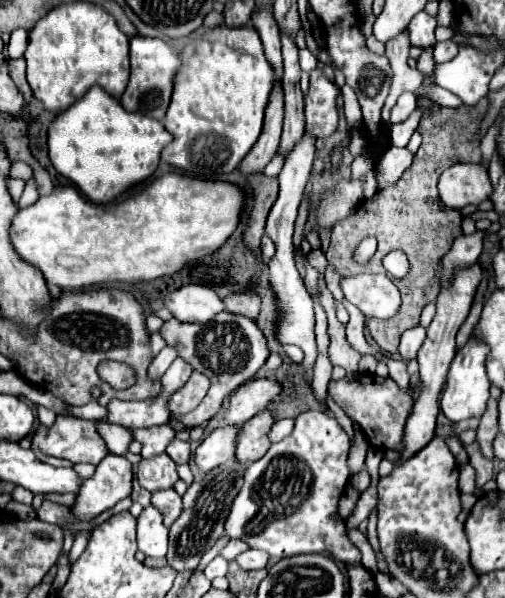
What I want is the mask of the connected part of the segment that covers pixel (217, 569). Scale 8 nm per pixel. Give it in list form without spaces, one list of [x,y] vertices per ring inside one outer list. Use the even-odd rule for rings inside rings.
[[[215,557],[207,567],[205,567],[205,577],[209,579],[209,581],[213,581],[215,577],[225,577],[225,573],[227,573],[227,561],[223,559],[223,557]]]

